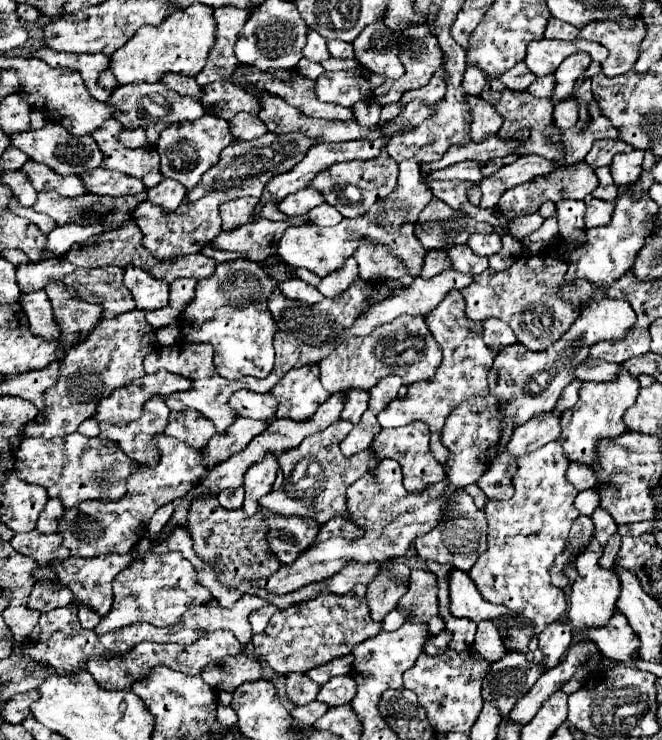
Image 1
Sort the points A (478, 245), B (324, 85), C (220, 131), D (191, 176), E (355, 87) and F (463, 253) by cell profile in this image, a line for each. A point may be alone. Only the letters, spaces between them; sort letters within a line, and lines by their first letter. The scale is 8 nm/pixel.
A
B E
C D
F

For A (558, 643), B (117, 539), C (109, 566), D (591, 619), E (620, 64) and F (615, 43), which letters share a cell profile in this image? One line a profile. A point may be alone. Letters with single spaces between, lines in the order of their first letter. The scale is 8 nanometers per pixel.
A
B
C
D
E F

